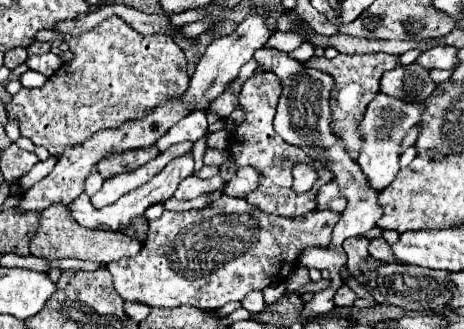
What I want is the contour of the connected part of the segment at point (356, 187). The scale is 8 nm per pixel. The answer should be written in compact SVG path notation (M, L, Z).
M260 48L254 52L254 60L262 70L270 70L280 78L282 96L278 100L278 112L274 118L274 130L288 144L302 148L314 162L322 162L324 168L334 176L334 182L340 186L342 196L348 200L346 210L340 216L340 222L334 228L334 238L326 252L318 252L318 248L306 248L300 254L297 264L299 267L318 270L330 270L332 282L342 282L342 268L346 266L346 254L340 248L342 242L350 236L362 236L376 226L382 216L382 206L378 204L378 192L374 192L362 172L362 168L350 160L346 148L342 148L342 138L334 132L332 112L330 112L330 92L334 90L334 78L326 72L308 68L304 62L292 58L288 52L280 52L276 48Z

